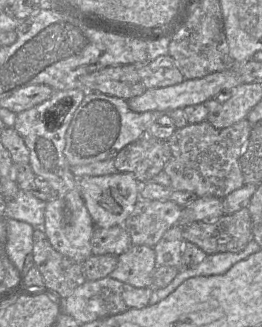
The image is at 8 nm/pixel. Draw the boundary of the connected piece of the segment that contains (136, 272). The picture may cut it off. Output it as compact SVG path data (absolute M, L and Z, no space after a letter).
M131 245L117 258L117 266L110 273L110 277L137 288L152 287L153 272L156 268L154 248Z

